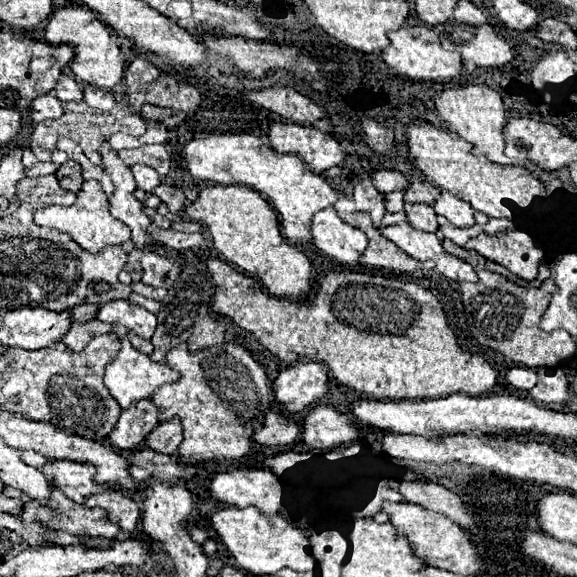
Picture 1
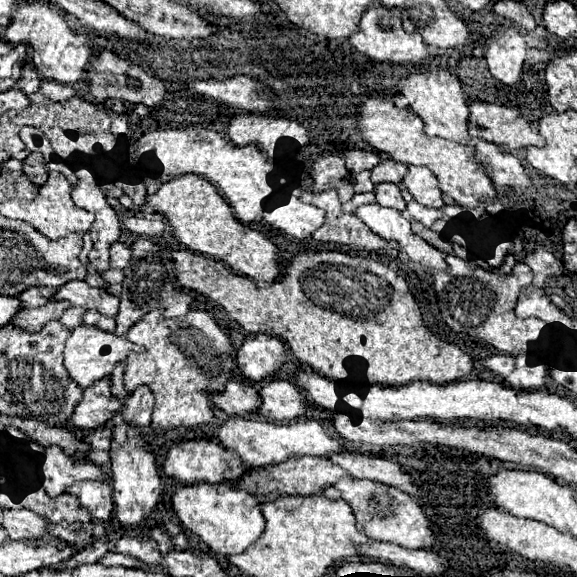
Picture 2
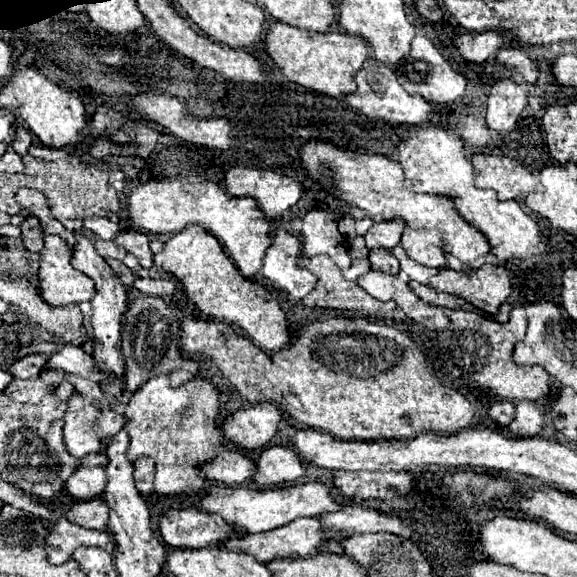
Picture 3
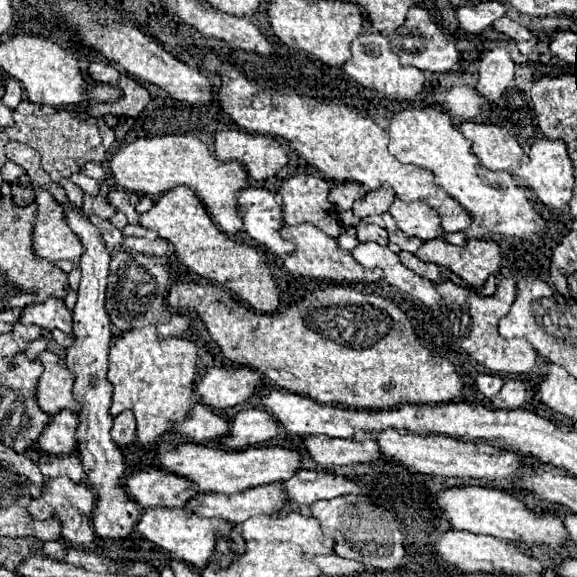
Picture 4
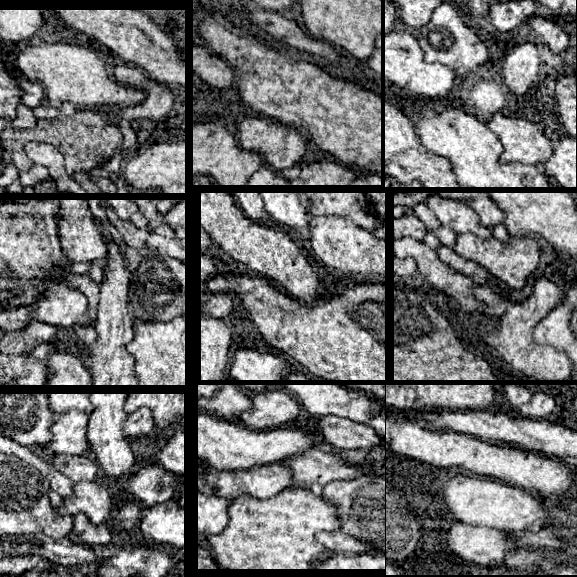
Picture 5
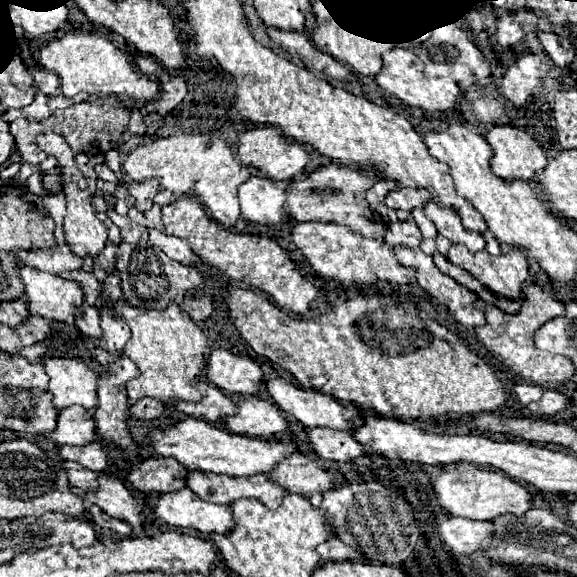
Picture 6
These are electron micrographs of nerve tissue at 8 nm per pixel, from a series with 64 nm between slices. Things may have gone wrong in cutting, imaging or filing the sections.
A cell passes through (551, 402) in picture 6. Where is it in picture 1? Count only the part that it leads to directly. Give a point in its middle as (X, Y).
(552, 387)

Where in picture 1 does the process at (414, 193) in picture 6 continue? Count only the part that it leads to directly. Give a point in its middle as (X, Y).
(418, 192)

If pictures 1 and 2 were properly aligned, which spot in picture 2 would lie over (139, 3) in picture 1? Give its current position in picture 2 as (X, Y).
(98, 0)

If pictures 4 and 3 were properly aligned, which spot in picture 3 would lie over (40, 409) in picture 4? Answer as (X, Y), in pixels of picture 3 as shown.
(61, 451)

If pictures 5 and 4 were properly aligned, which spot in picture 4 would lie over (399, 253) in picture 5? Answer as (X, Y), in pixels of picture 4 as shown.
(367, 261)

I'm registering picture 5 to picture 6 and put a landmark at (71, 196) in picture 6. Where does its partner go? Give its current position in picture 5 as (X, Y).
(72, 204)

